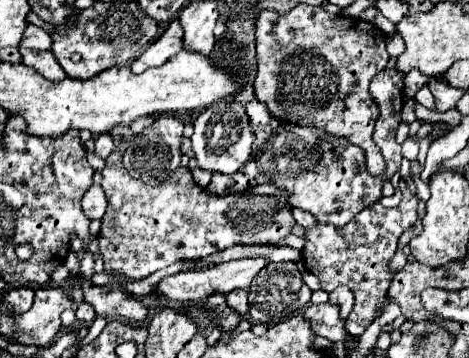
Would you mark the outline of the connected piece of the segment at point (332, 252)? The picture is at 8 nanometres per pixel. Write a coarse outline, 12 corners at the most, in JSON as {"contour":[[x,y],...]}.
{"contour":[[407,185],[345,227],[307,229],[303,261],[331,293],[355,295],[345,321],[361,335],[391,285],[387,263],[417,221]]}

